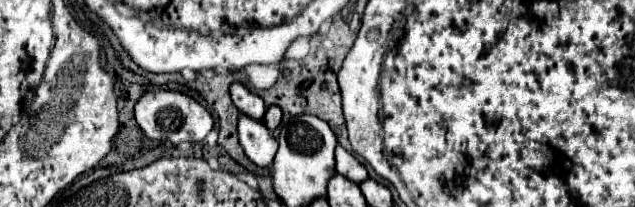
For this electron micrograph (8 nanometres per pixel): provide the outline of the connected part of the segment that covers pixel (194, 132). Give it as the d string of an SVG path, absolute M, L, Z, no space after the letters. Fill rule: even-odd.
M153 90L145 92L135 104L135 120L151 140L169 140L171 144L179 142L203 142L213 128L211 114L191 96L177 90Z

